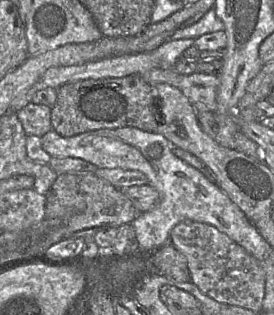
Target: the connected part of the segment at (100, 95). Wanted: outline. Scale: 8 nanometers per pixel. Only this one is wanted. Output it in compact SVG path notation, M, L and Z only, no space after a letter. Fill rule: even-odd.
M129 75L122 78L82 80L59 87L57 101L51 108L51 123L52 130L63 137L123 127L157 132L158 115L154 86L141 75Z

